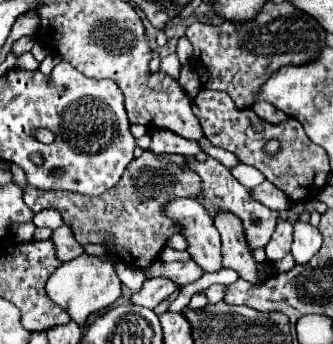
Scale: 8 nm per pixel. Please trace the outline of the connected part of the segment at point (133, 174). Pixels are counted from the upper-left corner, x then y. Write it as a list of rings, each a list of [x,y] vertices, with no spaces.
[[[144,151],[140,157],[130,161],[118,183],[98,197],[70,191],[40,191],[28,185],[24,189],[24,201],[34,213],[42,209],[58,209],[64,223],[72,227],[80,245],[106,243],[128,267],[142,269],[158,259],[166,241],[174,233],[182,231],[182,227],[166,215],[164,205],[180,197],[198,199],[200,191],[202,181],[190,171],[190,167],[186,167],[186,157],[154,155],[154,151]]]

